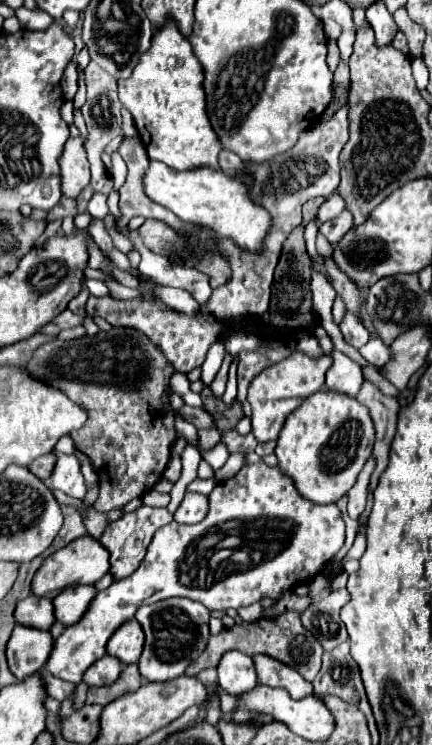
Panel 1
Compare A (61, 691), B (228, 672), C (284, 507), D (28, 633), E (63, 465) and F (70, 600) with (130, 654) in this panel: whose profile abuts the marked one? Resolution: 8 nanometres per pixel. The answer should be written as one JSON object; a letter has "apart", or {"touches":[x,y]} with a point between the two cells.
{"A":"apart","B":"apart","C":{"touches":[115,632]},"D":"apart","E":"apart","F":"apart"}

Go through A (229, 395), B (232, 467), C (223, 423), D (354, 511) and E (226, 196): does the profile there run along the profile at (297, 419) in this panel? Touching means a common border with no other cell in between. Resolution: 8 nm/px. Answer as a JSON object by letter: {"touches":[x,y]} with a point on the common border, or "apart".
{"A":"apart","B":"apart","C":"apart","D":{"touches":[358,475]},"E":"apart"}

